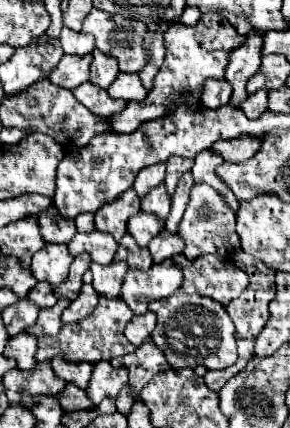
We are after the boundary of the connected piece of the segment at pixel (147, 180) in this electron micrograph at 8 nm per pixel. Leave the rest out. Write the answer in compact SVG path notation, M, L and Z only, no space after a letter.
M155 163L153 167L143 167L133 183L133 189L139 195L149 193L153 187L157 187L159 183L163 183L163 175L165 175L165 163Z

